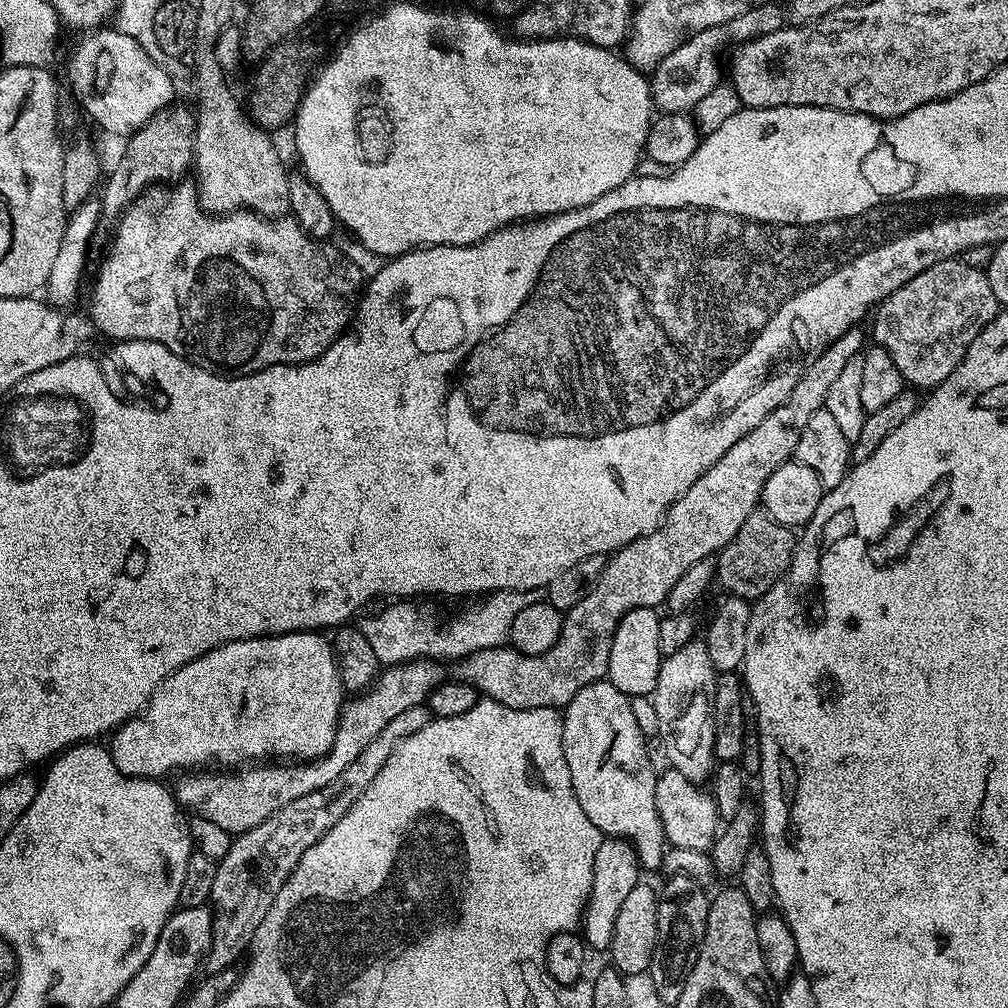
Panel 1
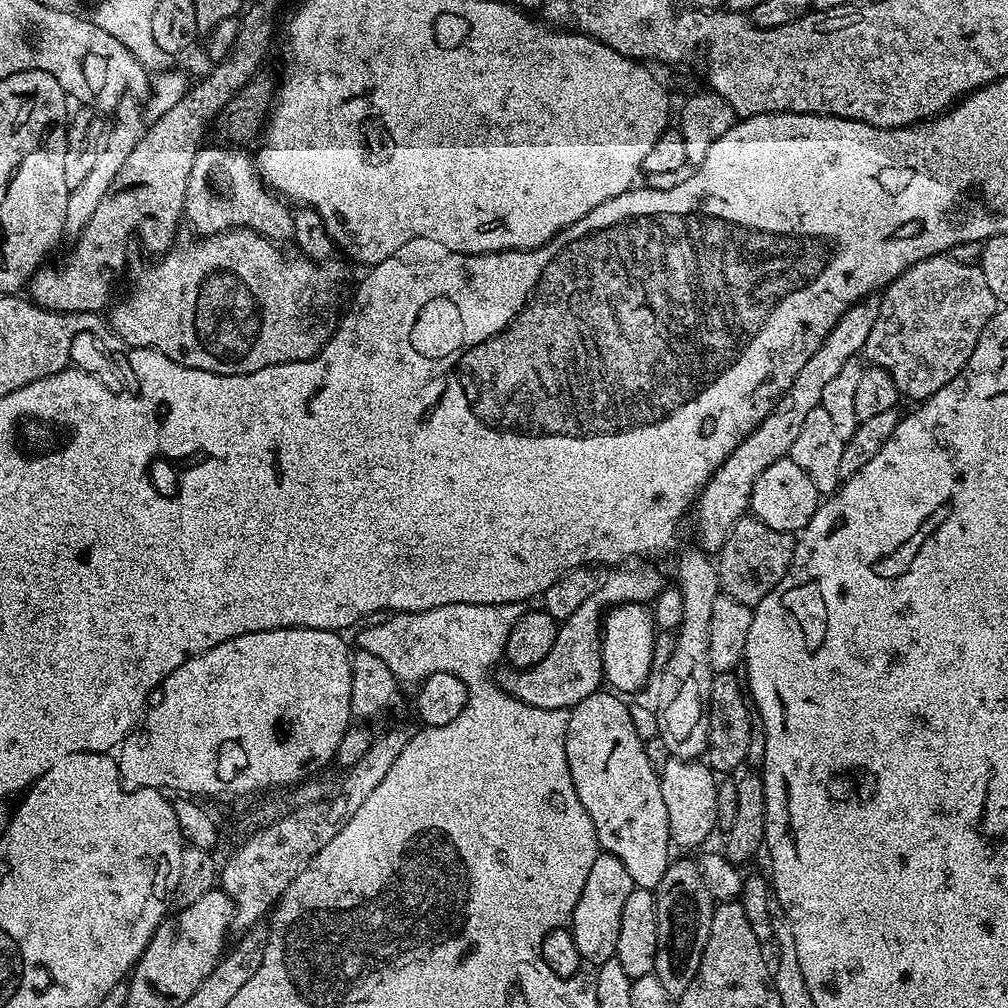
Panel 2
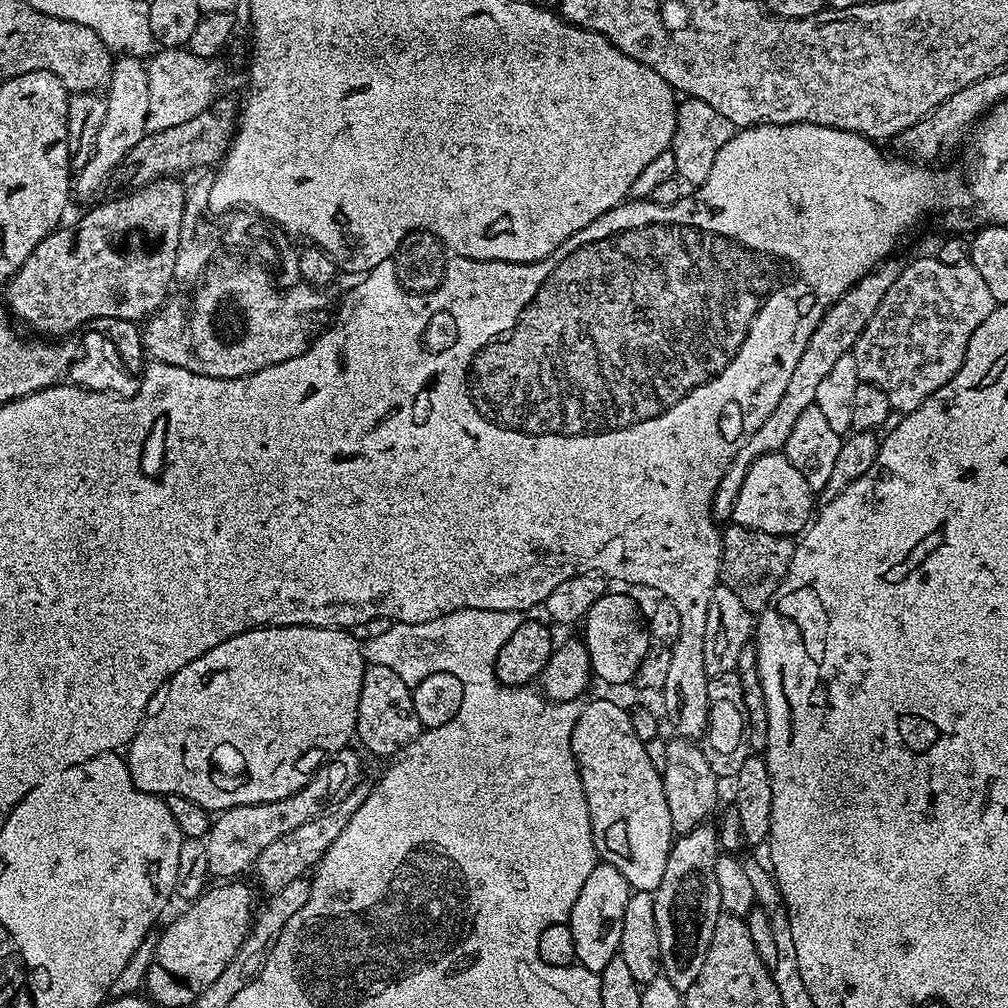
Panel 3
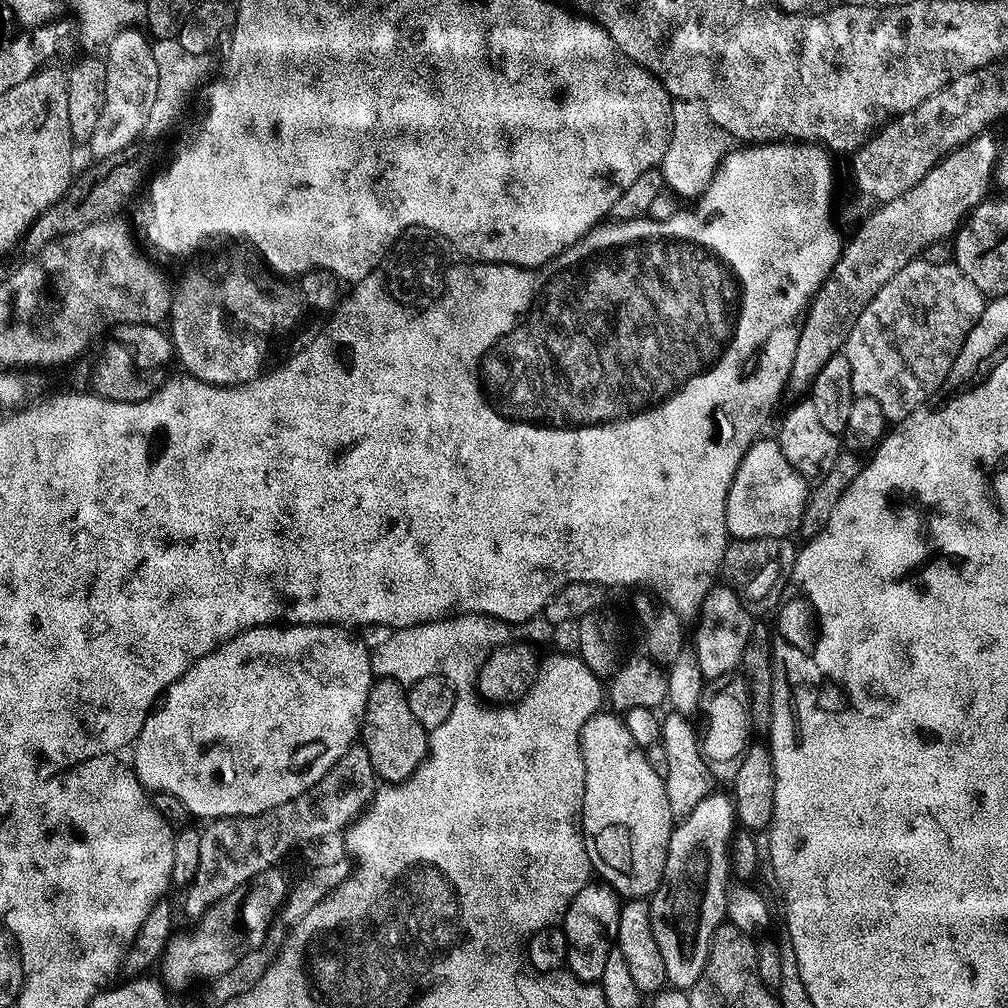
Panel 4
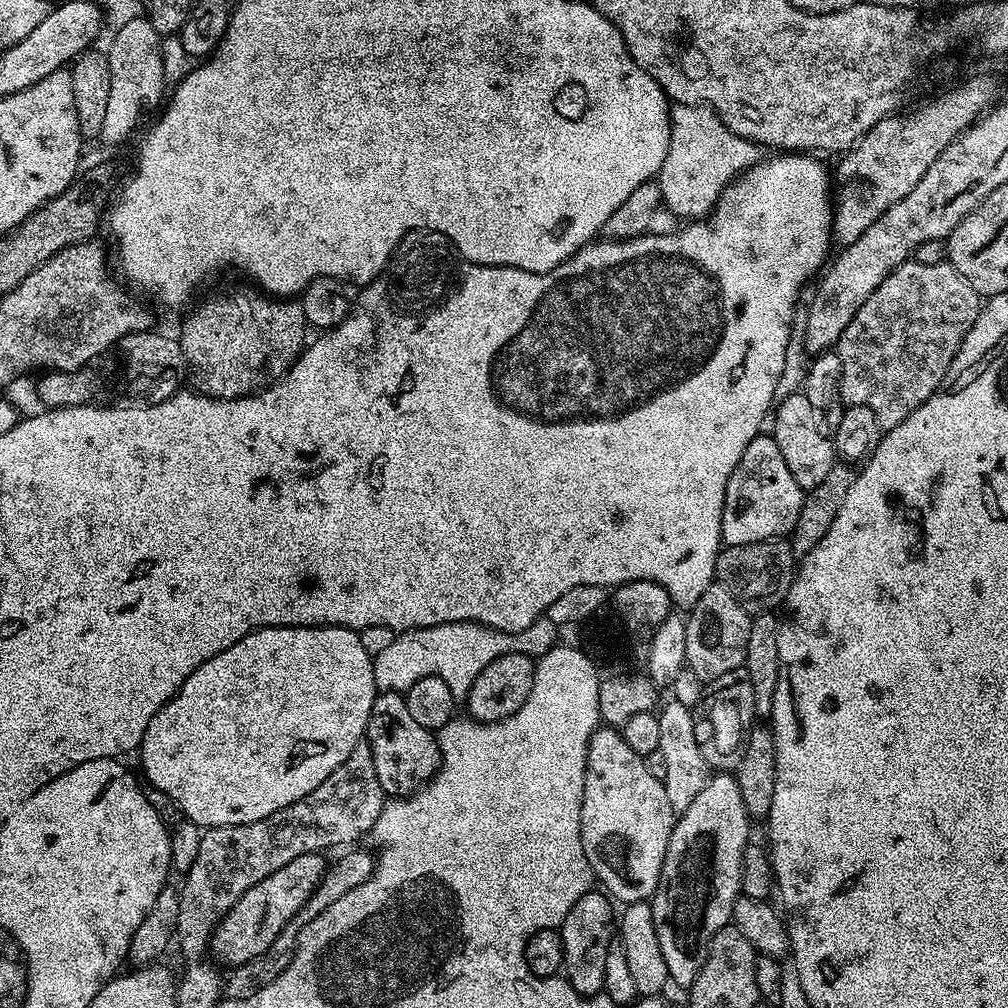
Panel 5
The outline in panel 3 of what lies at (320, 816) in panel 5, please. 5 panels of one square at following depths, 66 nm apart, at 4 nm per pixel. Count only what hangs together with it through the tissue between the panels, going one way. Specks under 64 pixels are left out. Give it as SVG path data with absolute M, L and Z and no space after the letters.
M349 746L339 752L335 758L322 765L302 790L290 794L290 798L278 798L278 802L262 802L234 806L219 813L211 821L208 834L204 840L206 855L210 861L209 877L240 878L244 871L251 869L257 858L270 846L270 842L278 842L282 834L290 834L290 830L298 830L302 822L310 822L316 816L325 815L333 806L340 803L348 793L353 792L361 783L361 753Z

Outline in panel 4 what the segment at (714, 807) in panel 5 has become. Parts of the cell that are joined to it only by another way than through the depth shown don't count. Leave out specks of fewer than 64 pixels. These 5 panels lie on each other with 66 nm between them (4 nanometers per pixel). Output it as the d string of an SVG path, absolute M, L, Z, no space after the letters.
M709 794L694 808L690 815L683 817L673 827L670 846L666 854L664 877L650 897L650 918L658 950L662 950L662 962L666 962L666 978L671 987L690 990L702 974L708 961L708 947L714 930L725 923L727 896L730 887L729 844L737 827L736 809L733 801L724 796Z

